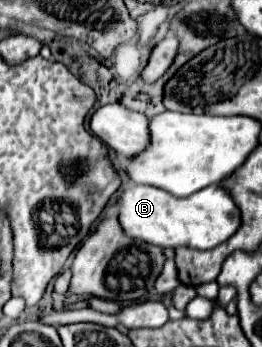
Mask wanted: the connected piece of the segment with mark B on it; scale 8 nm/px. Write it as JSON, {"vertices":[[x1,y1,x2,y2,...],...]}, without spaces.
{"vertices":[[129,186,121,196,119,222,125,234,161,248,189,246,197,250,211,250,229,240,241,226,241,212,233,196,223,186,209,186,187,198,177,198,155,186]]}

